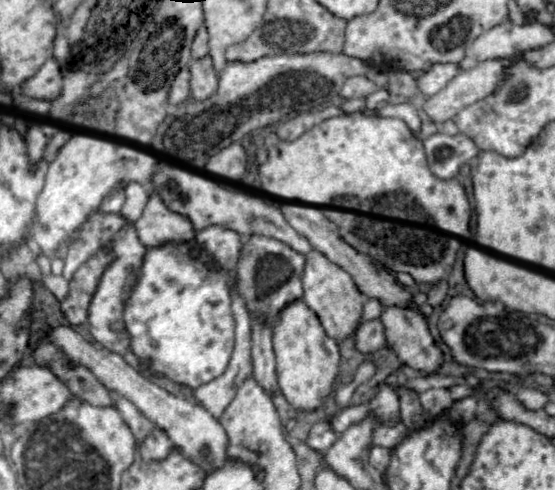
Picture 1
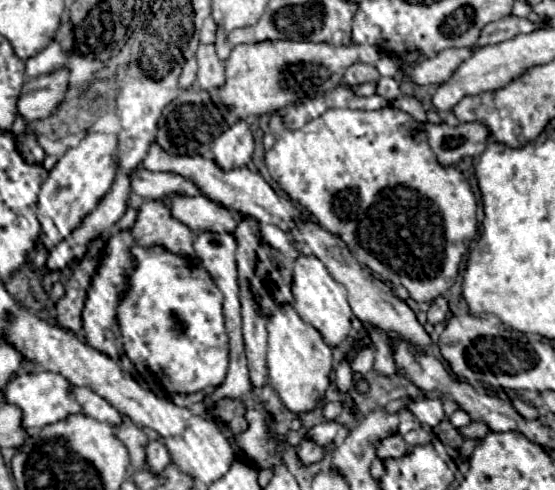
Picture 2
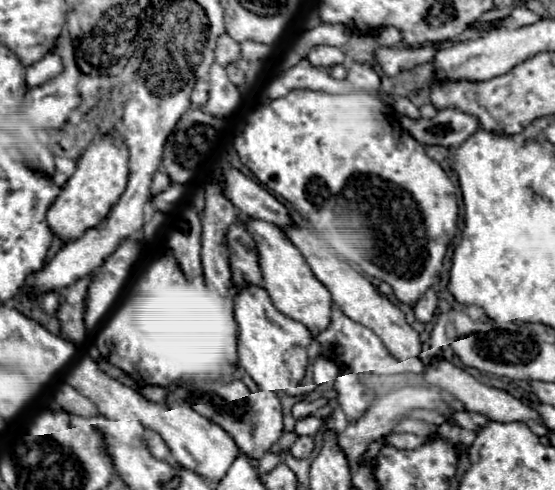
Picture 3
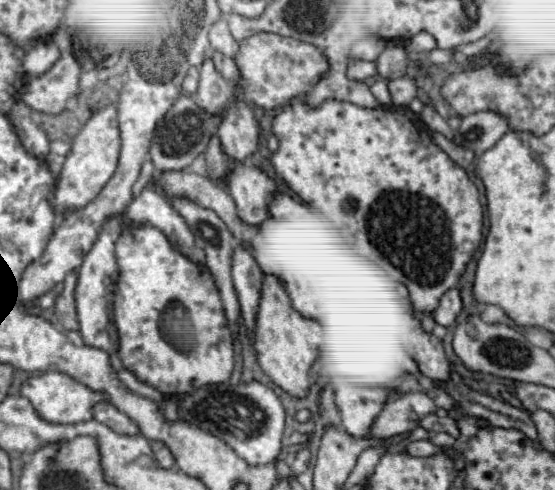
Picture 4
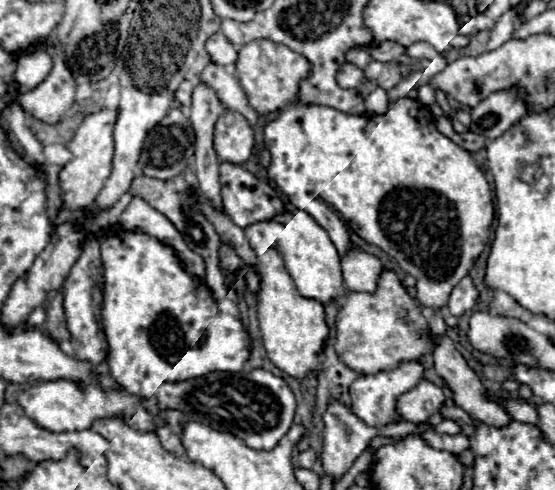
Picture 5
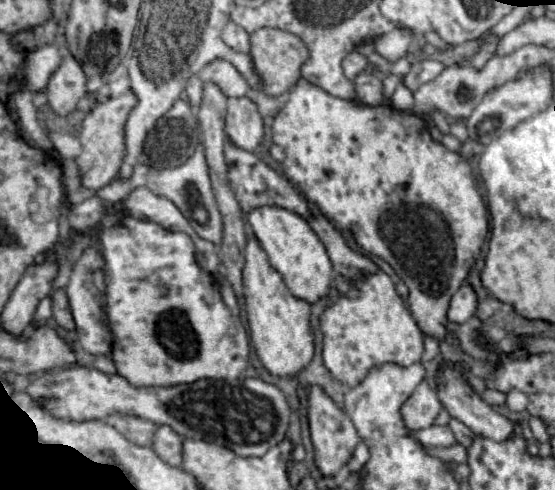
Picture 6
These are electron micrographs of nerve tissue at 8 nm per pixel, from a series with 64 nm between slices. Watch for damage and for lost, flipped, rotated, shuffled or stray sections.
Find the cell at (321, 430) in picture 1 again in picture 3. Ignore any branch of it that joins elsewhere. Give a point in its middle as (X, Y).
(305, 446)

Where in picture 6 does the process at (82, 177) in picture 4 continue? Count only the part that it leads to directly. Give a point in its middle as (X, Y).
(102, 137)

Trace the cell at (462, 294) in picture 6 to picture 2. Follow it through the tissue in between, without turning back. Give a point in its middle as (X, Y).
(437, 315)

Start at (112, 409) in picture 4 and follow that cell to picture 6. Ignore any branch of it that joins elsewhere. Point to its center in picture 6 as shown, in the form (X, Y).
(140, 433)

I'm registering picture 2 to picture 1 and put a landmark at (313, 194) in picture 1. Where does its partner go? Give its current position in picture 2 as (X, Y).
(316, 183)

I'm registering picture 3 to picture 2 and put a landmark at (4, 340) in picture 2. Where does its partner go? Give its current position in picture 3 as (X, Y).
(9, 352)

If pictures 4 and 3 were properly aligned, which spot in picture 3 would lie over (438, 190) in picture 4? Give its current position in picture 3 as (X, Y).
(411, 180)

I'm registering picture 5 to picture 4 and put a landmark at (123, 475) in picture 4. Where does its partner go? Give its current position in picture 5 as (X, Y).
(131, 466)

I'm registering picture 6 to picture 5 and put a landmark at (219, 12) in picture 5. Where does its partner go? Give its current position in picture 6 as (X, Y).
(227, 3)

